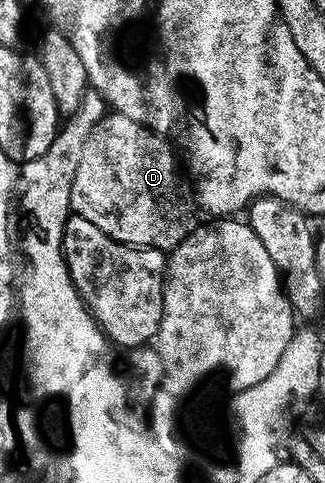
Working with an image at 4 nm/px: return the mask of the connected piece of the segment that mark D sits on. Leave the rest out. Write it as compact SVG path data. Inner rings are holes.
M107 113L90 136L82 163L78 167L76 191L80 199L86 202L87 209L91 211L89 214L97 220L101 230L111 231L115 240L127 245L137 245L139 248L173 249L183 243L194 232L194 228L199 226L200 219L194 216L195 188L186 187L187 176L184 171L182 176L178 159L166 142L163 136L140 125L140 121L132 121L132 117L117 113Z

